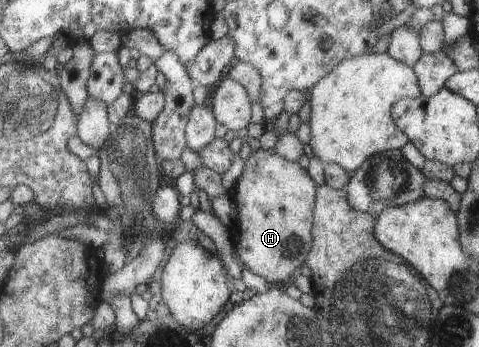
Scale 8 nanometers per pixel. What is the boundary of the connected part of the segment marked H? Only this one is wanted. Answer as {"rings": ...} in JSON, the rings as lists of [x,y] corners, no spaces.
{"rings":[[[275,149],[273,150],[256,150],[251,156],[245,161],[245,166],[243,169],[243,174],[237,180],[237,184],[234,186],[232,191],[232,197],[235,199],[236,207],[238,207],[238,230],[240,231],[240,235],[238,235],[238,243],[236,245],[236,252],[243,263],[243,265],[248,268],[254,274],[261,276],[265,281],[268,281],[270,285],[274,285],[276,283],[290,283],[292,281],[292,273],[298,269],[298,267],[302,267],[306,264],[306,259],[308,259],[310,255],[310,251],[312,251],[312,245],[314,245],[314,237],[312,236],[312,229],[314,228],[314,210],[317,203],[317,184],[316,181],[309,175],[309,171],[307,169],[302,168],[298,161],[289,161],[284,157],[281,157],[276,153]]]}

